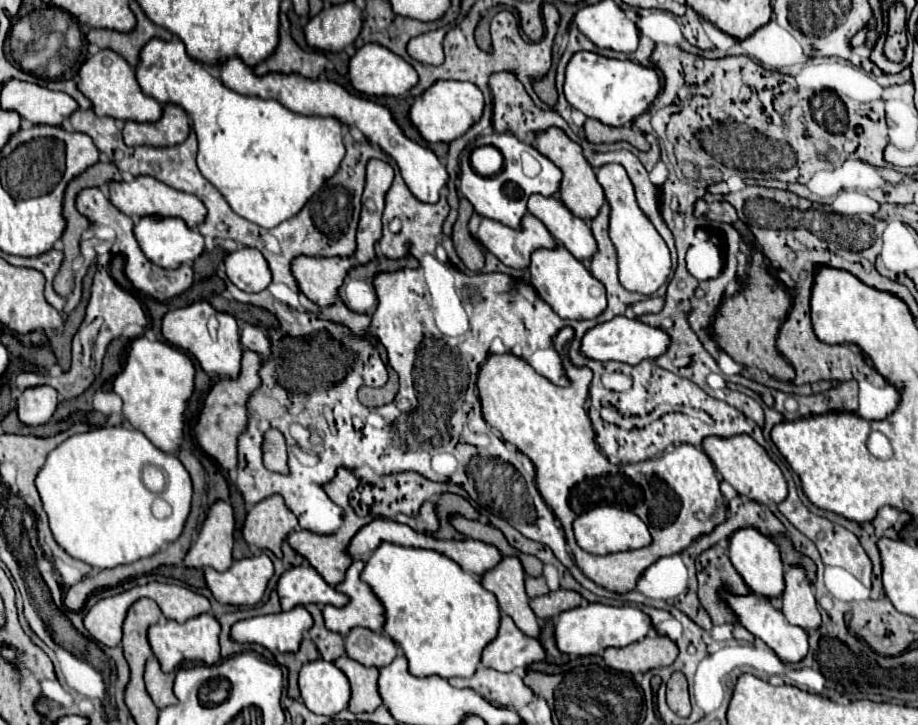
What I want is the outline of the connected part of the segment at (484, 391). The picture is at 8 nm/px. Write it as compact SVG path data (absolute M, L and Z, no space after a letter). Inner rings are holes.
M490 355L478 375L482 413L486 423L500 431L504 441L514 443L536 465L538 491L560 519L568 547L580 571L608 591L628 593L636 587L638 577L648 565L662 557L684 551L694 539L724 523L726 501L724 515L716 515L716 501L724 499L716 469L702 449L688 443L676 445L660 457L634 465L610 463L598 449L596 431L584 409L592 371L570 365L568 379L570 387L556 387L516 355ZM610 475L626 479L602 479ZM596 505L620 507L644 519L654 539L652 545L634 553L616 555L590 555L580 549L572 533L572 521ZM700 511L706 515L706 519L696 519L696 513Z

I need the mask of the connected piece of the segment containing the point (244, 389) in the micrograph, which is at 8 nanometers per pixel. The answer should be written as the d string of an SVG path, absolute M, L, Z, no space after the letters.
M246 349L244 351L244 357L242 357L242 373L238 379L230 381L230 379L224 379L224 381L218 381L210 393L206 395L206 405L204 405L204 411L194 427L194 433L196 433L196 439L200 443L200 447L210 455L214 457L226 471L232 471L236 469L238 465L238 437L248 429L248 397L262 385L262 379L260 379L260 367L262 367L262 361L260 361L260 355Z

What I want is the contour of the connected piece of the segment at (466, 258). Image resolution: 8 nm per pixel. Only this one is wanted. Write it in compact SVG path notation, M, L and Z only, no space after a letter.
M460 199L460 209L458 209L458 219L454 225L454 247L458 257L464 261L464 265L470 271L480 271L484 267L484 253L482 247L476 243L476 239L468 231L468 221L474 215L474 207L470 205L468 199Z

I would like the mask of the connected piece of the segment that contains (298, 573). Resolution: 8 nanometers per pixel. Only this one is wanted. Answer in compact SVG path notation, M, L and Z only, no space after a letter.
M298 565L286 571L278 581L278 595L284 611L308 603L330 603L334 607L344 607L350 601L344 593L338 593L332 585L328 585L310 565Z

